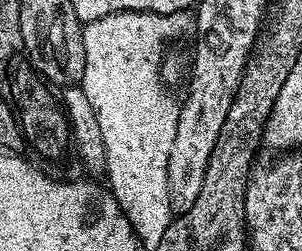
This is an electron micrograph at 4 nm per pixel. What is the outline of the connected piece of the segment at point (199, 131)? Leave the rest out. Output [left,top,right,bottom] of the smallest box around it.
[164,54,242,214]

